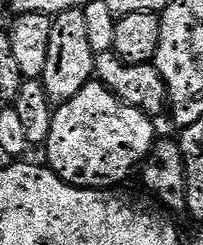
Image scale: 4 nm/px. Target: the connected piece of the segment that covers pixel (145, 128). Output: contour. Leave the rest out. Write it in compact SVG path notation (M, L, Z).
M87 83L75 97L62 101L54 109L51 132L45 143L46 167L74 188L115 186L111 184L129 179L131 171L150 157L157 142L151 124L154 124L152 117L122 103L104 84Z

